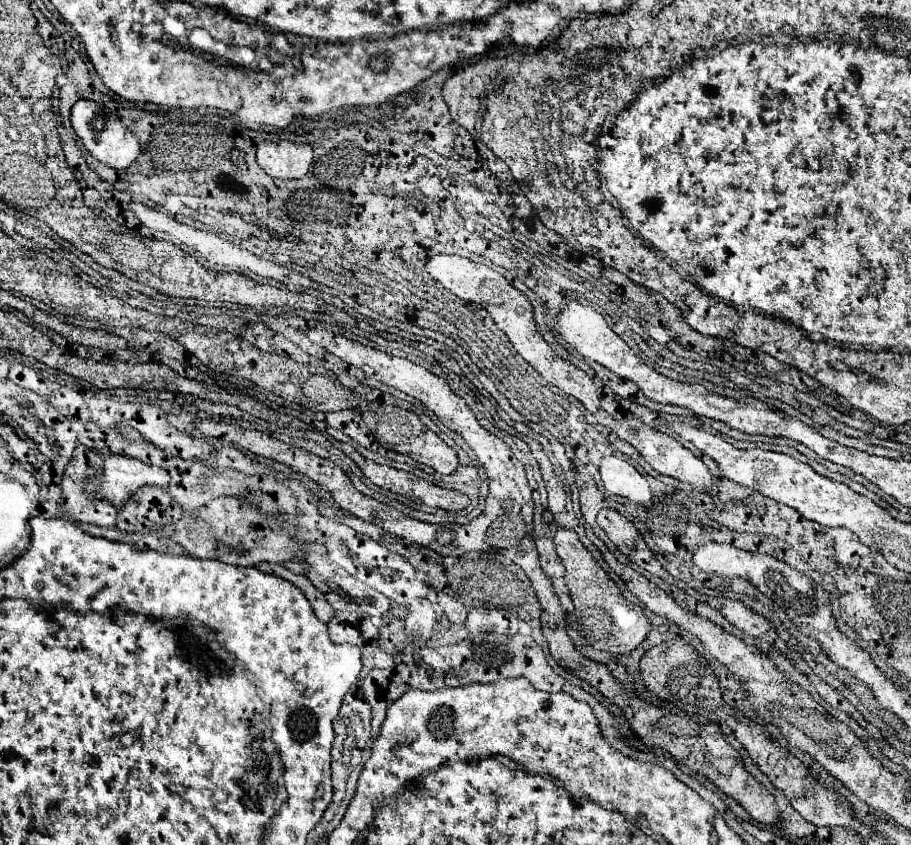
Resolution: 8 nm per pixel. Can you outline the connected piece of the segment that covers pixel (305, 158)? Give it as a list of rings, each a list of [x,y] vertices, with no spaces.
[[[262,140],[256,152],[258,164],[274,178],[304,178],[312,164],[312,146],[298,142]]]

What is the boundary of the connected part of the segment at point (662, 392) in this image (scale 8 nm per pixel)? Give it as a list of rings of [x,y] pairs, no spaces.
[[[570,302],[562,308],[560,316],[558,316],[558,326],[556,330],[564,336],[564,340],[576,348],[584,358],[588,360],[596,360],[600,362],[602,366],[606,366],[608,370],[612,370],[614,374],[618,374],[620,378],[624,380],[630,380],[634,384],[638,384],[638,388],[654,402],[660,402],[660,404],[674,404],[674,406],[684,406],[692,412],[696,412],[698,416],[708,416],[708,418],[714,418],[714,420],[720,420],[724,424],[728,424],[730,428],[736,428],[740,432],[746,432],[746,434],[762,434],[762,436],[770,436],[770,438],[792,438],[796,442],[802,442],[804,446],[808,446],[810,450],[814,450],[820,458],[824,460],[830,460],[832,462],[832,450],[836,452],[838,450],[844,450],[844,452],[860,452],[860,456],[870,456],[862,450],[856,450],[856,448],[848,448],[848,446],[842,446],[838,442],[832,442],[828,438],[824,438],[822,434],[818,434],[814,428],[810,428],[808,424],[800,422],[798,418],[792,418],[788,416],[786,412],[782,410],[774,410],[770,406],[766,406],[766,402],[762,400],[756,400],[752,396],[746,396],[743,399],[740,398],[726,398],[726,396],[720,396],[720,394],[714,394],[710,390],[706,390],[702,384],[682,384],[678,380],[672,380],[672,378],[666,378],[664,374],[656,372],[654,368],[650,368],[648,364],[644,364],[636,354],[634,350],[618,336],[610,330],[610,326],[606,324],[606,320],[602,318],[602,314],[598,314],[594,308],[590,306],[584,306],[584,304],[578,304],[578,302]]]

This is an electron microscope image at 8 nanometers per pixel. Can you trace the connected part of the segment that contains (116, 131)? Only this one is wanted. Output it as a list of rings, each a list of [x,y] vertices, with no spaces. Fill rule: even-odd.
[[[78,100],[72,106],[72,116],[70,116],[72,128],[76,130],[76,134],[80,136],[82,144],[86,146],[86,150],[98,158],[100,162],[112,166],[112,168],[128,168],[134,164],[134,160],[140,154],[140,140],[134,132],[130,132],[124,122],[112,114],[104,104],[94,102],[94,100]]]

